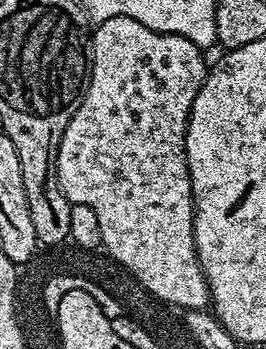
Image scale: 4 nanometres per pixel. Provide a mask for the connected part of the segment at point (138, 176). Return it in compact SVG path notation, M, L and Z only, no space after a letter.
M117 16L101 21L92 32L92 59L90 62L90 84L86 87L84 98L72 114L72 122L68 122L68 130L64 130L64 138L60 142L58 151L58 181L60 190L70 199L71 204L89 206L96 214L100 222L100 238L102 248L110 251L110 256L122 268L127 268L141 287L151 296L163 302L177 302L191 304L196 310L202 310L211 303L210 287L206 285L206 279L202 273L202 267L196 254L196 242L194 241L194 195L192 194L192 182L188 174L188 162L186 161L186 127L192 110L192 102L200 90L208 71L208 60L204 57L203 49L198 48L188 38L176 34L164 34L156 30L148 30L148 26L140 26L136 18Z

